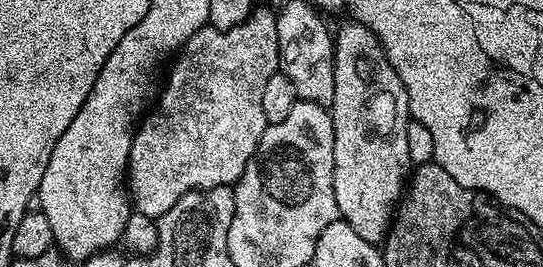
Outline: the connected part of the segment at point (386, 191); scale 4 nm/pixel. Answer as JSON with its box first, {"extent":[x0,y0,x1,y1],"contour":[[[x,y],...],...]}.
{"extent":[330,22,412,246],"contour":[[[354,22],[334,36],[334,73],[336,90],[330,103],[334,127],[334,193],[338,215],[364,242],[375,246],[385,241],[392,217],[404,195],[404,185],[412,171],[408,154],[408,122],[412,119],[404,82],[392,70],[380,42],[363,24]]]}

